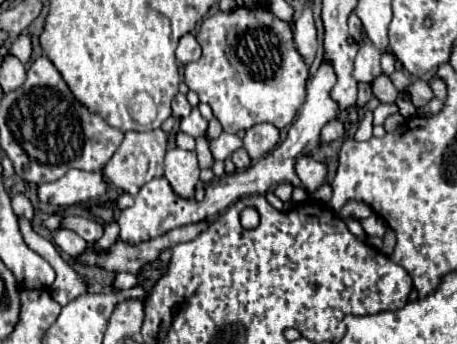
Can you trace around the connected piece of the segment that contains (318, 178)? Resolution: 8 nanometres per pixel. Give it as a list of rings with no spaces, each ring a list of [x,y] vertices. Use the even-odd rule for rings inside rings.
[[[305,155],[305,157],[301,157],[297,161],[295,171],[297,171],[301,183],[305,185],[307,193],[315,191],[327,179],[327,167],[325,167],[325,163],[319,163],[313,157],[309,157],[309,155]]]

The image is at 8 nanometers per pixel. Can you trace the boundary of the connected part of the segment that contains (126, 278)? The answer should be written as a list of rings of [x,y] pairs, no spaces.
[[[117,273],[115,277],[115,287],[117,289],[129,289],[133,285],[137,285],[141,281],[141,275],[133,275],[133,273]]]

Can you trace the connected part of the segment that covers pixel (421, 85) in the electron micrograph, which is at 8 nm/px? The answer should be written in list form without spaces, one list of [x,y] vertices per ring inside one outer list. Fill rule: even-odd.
[[[423,79],[413,81],[413,83],[405,89],[405,95],[407,95],[407,99],[409,99],[415,107],[425,105],[425,103],[433,97],[433,93],[431,93],[431,89],[429,89],[429,83],[423,81]]]

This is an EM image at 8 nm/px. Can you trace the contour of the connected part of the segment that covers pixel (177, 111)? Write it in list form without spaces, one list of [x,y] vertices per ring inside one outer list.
[[[177,93],[173,99],[173,115],[187,117],[191,113],[191,105],[187,103],[187,97],[183,93]]]

